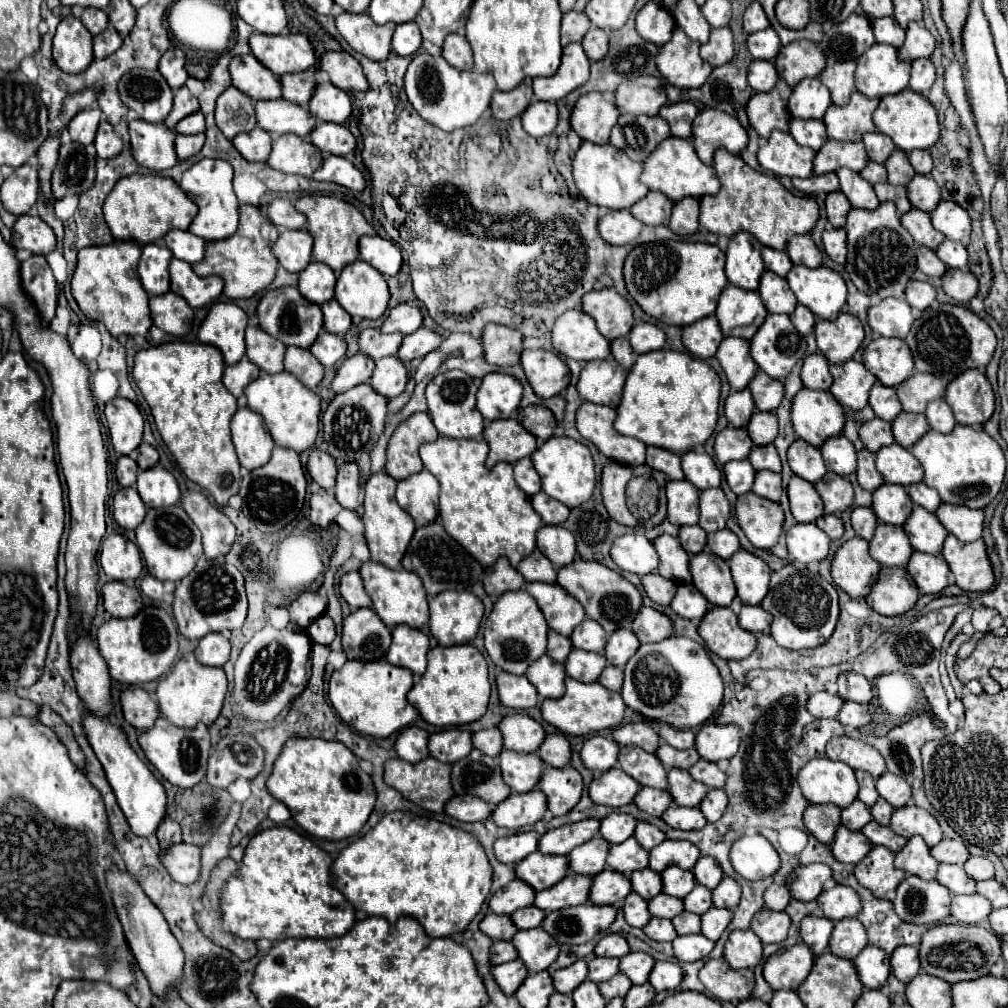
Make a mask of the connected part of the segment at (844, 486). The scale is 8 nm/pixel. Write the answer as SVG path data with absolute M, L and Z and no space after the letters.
M826 473L824 479L820 479L814 487L824 501L826 513L842 513L854 501L854 489L852 489L850 481L840 475Z

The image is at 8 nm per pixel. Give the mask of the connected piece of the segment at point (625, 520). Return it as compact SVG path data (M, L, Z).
M608 461L602 469L602 501L606 505L606 509L610 511L610 515L628 527L636 527L640 525L638 519L628 511L626 507L626 485L632 477L638 475L650 475L650 467L640 465L640 467L630 467L630 465L622 465L616 461Z

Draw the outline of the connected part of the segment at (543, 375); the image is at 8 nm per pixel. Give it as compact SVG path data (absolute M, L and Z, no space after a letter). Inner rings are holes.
M524 349L520 355L520 365L534 393L542 399L560 395L570 383L570 369L552 351Z

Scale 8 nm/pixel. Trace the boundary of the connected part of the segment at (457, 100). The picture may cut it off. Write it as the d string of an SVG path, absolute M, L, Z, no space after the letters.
M418 53L408 65L404 77L404 89L408 101L418 111L422 119L444 129L454 131L460 127L468 127L480 119L480 115L488 109L492 93L496 91L494 77L490 73L478 71L458 71L450 67L442 57L432 57L428 53Z

